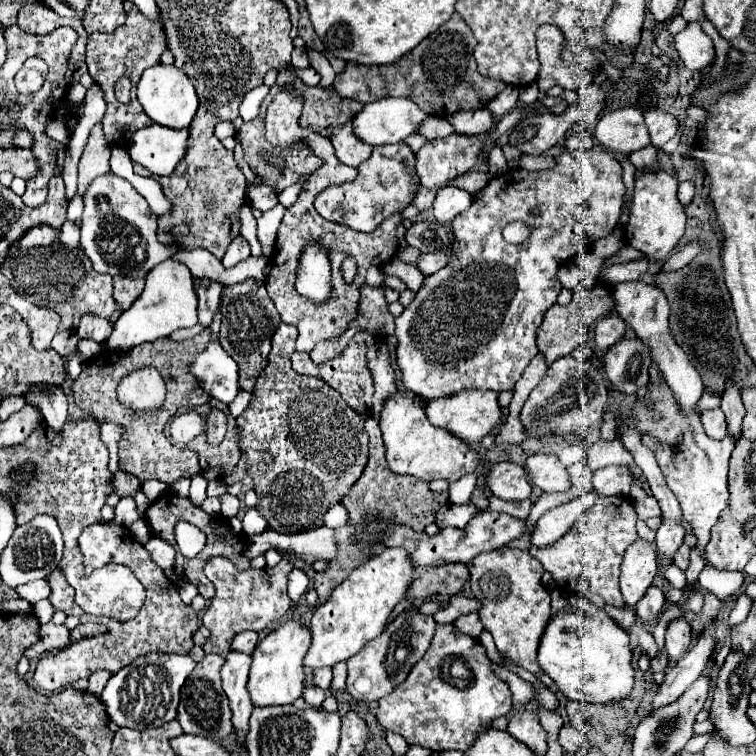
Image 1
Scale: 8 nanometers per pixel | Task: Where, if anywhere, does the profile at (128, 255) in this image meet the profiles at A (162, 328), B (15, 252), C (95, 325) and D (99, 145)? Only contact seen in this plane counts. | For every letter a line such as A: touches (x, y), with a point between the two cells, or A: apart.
A: touches (156, 265)
B: touches (92, 263)
C: apart
D: touches (93, 180)

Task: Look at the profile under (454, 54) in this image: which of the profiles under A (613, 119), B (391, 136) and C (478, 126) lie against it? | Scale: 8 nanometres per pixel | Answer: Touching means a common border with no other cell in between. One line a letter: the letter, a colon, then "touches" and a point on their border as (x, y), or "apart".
A: apart
B: touches (401, 96)
C: touches (465, 109)

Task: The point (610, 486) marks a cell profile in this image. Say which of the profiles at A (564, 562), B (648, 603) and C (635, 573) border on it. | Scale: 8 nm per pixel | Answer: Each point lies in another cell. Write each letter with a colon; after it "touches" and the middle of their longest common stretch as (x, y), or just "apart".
A: touches (614, 495)
B: apart
C: apart

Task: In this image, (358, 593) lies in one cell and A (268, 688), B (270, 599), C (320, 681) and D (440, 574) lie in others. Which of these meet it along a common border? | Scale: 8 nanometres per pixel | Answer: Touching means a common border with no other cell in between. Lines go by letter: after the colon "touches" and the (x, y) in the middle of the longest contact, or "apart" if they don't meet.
A: touches (309, 646)
B: apart
C: touches (322, 667)
D: touches (411, 582)

